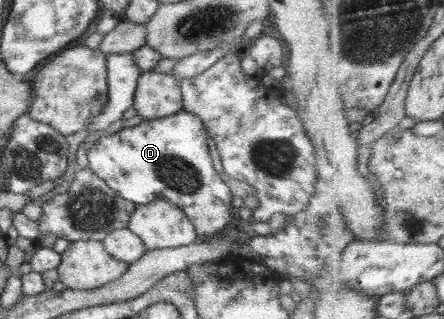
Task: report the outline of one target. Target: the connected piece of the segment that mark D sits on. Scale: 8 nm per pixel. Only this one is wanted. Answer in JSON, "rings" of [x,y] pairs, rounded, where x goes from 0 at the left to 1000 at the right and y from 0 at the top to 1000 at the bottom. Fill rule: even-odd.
{"rings":[[[410,345],[227,426],[194,489],[200,530],[264,611],[318,643],[356,624],[392,636],[430,690],[446,743],[466,749],[532,699],[525,611],[480,520],[466,433],[455,373]]]}

